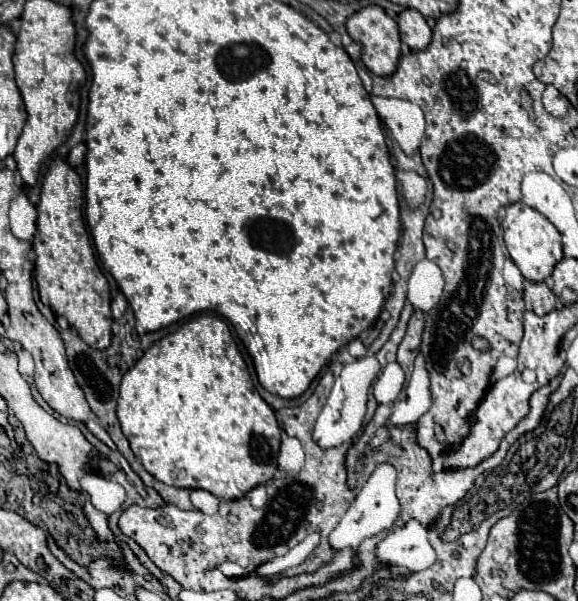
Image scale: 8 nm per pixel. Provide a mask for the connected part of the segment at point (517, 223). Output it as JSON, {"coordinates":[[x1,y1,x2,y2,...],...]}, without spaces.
{"coordinates":[[514,203,506,207,502,229,506,249,516,267,520,269,520,273,524,275,524,279,532,283,546,281,552,275,554,265,562,259,562,235,558,233,558,229,544,215,540,215,538,211,524,203]]}

